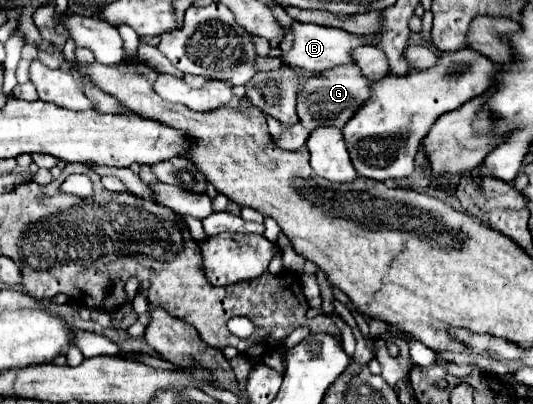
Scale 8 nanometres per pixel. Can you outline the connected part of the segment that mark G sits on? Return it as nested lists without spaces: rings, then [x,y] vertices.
[[[342,64],[340,68],[330,68],[330,72],[320,72],[306,80],[296,102],[296,112],[300,124],[308,130],[316,130],[320,124],[342,128],[352,118],[356,108],[360,108],[368,98],[370,80],[360,74],[360,68],[356,64]]]

